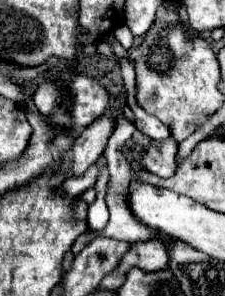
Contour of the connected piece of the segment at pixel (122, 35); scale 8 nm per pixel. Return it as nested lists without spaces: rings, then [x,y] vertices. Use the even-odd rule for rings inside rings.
[[[125,25],[115,29],[114,37],[121,43],[121,45],[123,45],[125,50],[131,49],[131,43],[133,43],[133,35],[131,35],[131,31],[129,31]]]

